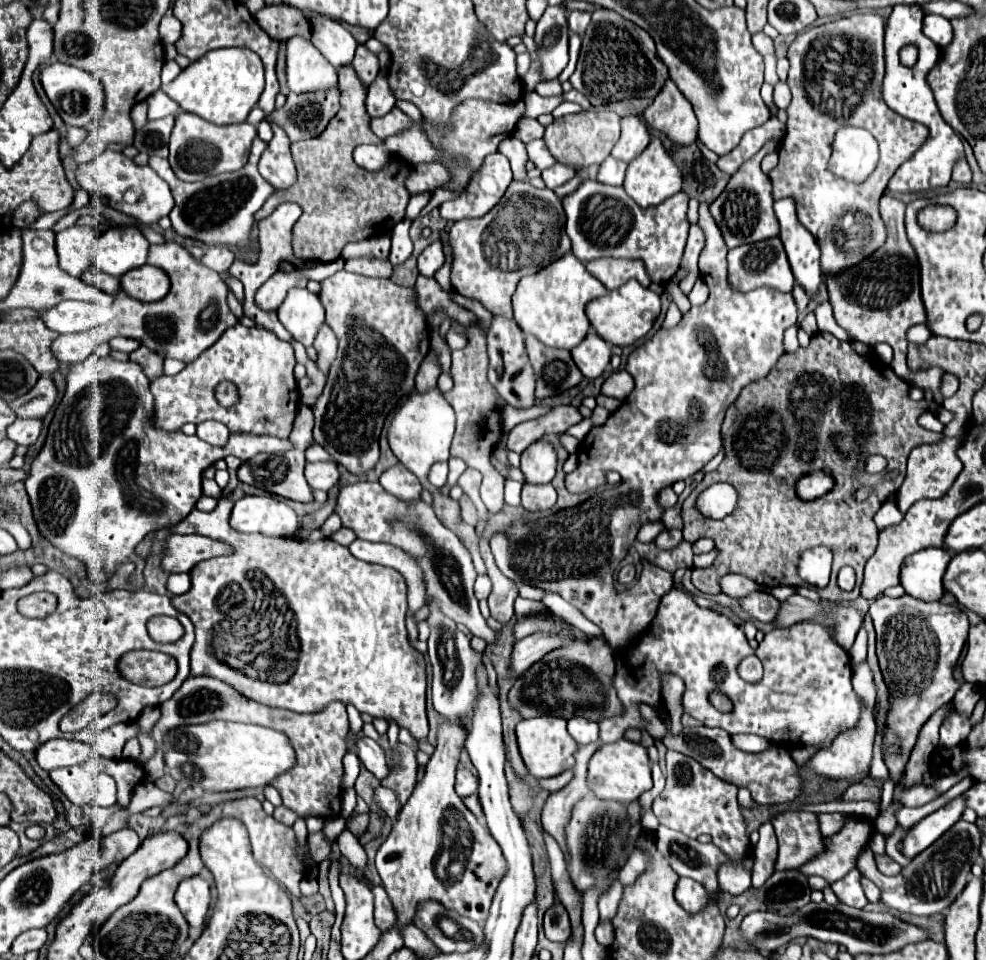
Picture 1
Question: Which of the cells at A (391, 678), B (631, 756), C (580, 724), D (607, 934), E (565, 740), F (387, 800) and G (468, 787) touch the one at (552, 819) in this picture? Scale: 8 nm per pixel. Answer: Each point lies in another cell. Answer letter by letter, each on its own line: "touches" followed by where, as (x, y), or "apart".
A: apart
B: touches (587, 770)
C: touches (589, 742)
D: apart
E: touches (574, 757)
F: apart
G: apart

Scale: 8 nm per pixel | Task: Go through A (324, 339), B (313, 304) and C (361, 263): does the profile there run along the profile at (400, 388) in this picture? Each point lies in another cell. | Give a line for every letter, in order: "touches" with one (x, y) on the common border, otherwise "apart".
A: touches (337, 344)
B: touches (322, 307)
C: touches (365, 275)

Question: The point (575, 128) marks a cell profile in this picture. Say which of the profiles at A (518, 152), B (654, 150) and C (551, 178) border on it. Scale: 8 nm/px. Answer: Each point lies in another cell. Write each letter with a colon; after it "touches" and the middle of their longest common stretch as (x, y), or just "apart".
A: apart
B: apart
C: touches (567, 165)

